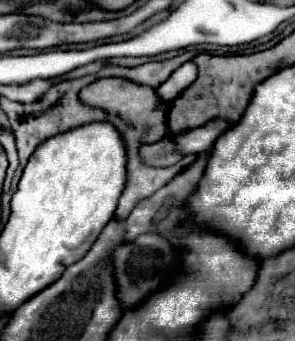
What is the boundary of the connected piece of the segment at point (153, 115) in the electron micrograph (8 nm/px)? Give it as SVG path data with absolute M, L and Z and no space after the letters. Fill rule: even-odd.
M101 78L101 80L89 84L87 88L83 88L79 98L89 106L99 106L99 108L107 110L109 114L119 114L125 120L129 120L135 126L139 140L143 144L159 142L167 134L167 108L169 108L169 104L163 102L157 96L157 92L149 86L135 84L127 78Z

